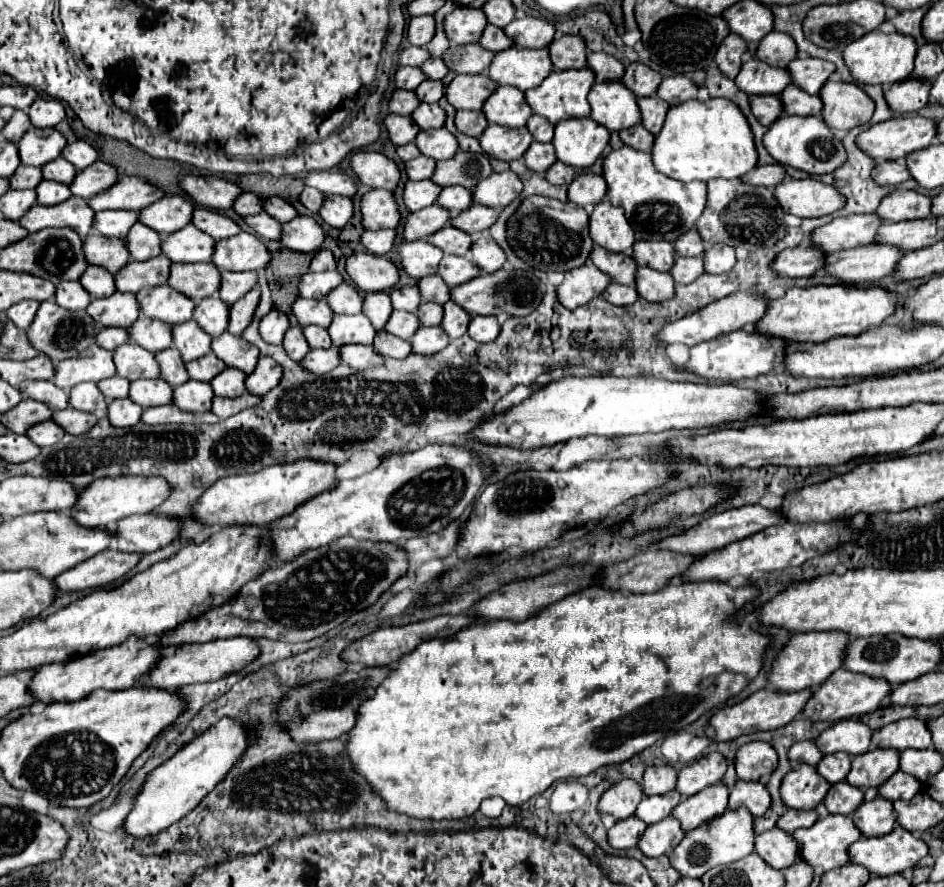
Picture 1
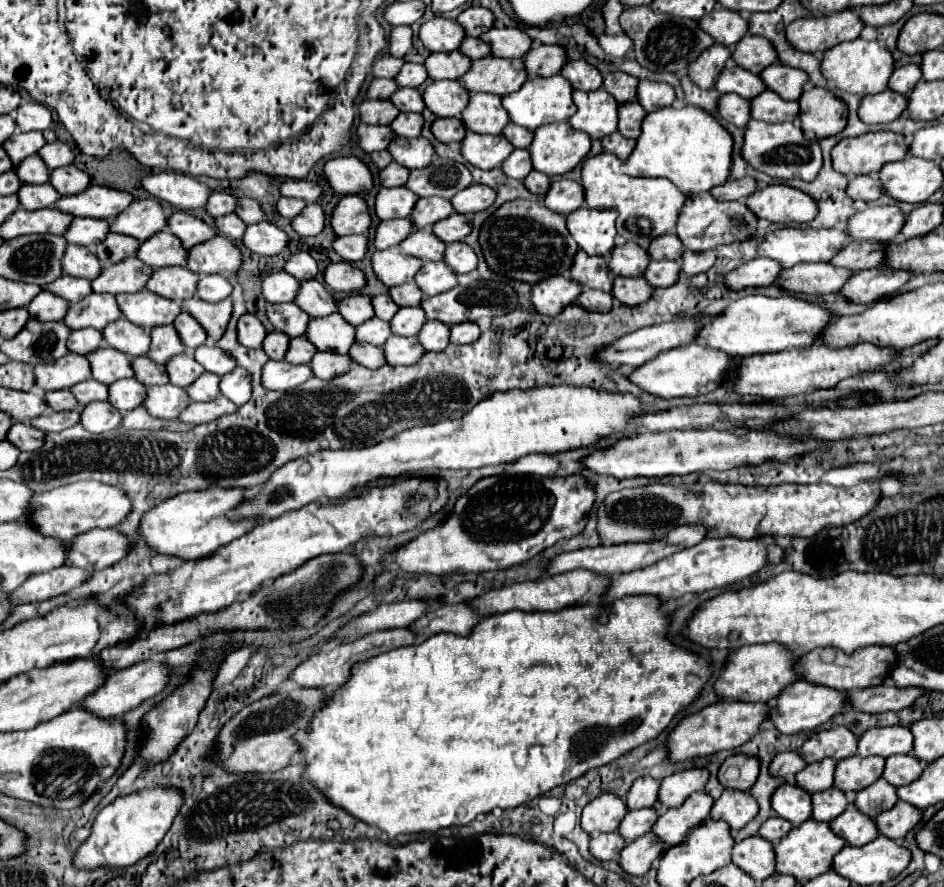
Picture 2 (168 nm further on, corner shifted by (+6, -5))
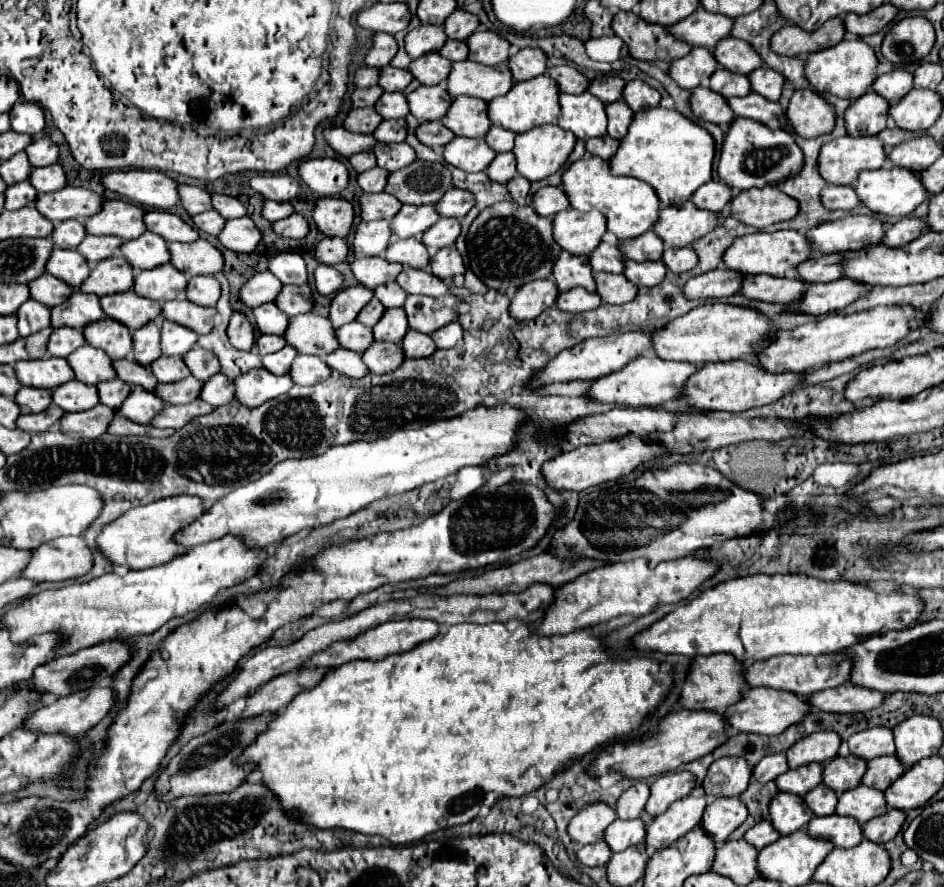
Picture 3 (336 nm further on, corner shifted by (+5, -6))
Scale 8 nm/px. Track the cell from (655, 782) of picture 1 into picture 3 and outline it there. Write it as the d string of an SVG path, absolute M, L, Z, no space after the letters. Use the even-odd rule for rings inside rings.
M637 781L631 785L617 801L615 811L621 819L635 819L645 811L645 803L649 799L649 785L645 781Z

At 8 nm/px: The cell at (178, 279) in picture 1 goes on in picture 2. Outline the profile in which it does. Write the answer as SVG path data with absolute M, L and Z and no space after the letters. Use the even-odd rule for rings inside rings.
M166 266L164 270L154 270L146 282L146 290L160 294L170 300L186 300L196 292L198 274L184 266Z

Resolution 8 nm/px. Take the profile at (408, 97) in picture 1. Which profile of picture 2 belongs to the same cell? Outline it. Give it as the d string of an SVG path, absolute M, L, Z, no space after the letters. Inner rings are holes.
M364 100L360 106L360 122L364 124L390 124L396 116L398 110L390 100Z

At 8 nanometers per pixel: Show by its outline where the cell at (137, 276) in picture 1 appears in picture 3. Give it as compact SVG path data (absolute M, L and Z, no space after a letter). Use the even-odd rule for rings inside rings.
M117 255L113 259L97 263L79 289L83 293L95 293L103 297L109 293L125 293L133 289L133 283L135 283L135 271L131 263L123 255Z

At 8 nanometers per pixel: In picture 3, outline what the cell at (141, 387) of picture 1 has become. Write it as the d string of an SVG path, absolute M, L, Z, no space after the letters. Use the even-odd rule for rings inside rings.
M113 379L113 381L99 383L97 389L99 389L101 403L105 403L107 407L111 407L113 411L119 411L121 409L121 403L131 393L131 387L127 383L123 383L121 379Z

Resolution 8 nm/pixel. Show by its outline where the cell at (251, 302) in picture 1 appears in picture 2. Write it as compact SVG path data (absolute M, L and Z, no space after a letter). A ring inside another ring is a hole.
M196 296L182 302L182 310L188 312L208 334L208 342L218 342L226 330L226 324L232 314L232 300L226 298L222 302L210 304L204 300L198 300Z

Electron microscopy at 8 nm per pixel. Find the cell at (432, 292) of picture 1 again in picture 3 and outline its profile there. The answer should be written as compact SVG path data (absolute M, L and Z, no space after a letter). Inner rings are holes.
M387 283L375 289L375 297L389 309L389 307L403 307L407 293L399 287L399 283Z

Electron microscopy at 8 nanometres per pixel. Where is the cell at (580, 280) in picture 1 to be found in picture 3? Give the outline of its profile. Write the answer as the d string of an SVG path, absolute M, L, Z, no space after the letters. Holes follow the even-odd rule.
M553 279L525 283L517 291L515 299L511 301L509 311L517 321L537 319L545 309L549 309L557 303L557 297L559 297L559 289Z

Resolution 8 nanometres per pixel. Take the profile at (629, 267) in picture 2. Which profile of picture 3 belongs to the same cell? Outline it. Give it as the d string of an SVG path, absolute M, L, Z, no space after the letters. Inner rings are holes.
M601 243L597 247L597 251L593 251L593 255L589 257L589 263L595 273L599 273L599 271L623 273L625 271L625 257L617 245L613 247L613 245Z

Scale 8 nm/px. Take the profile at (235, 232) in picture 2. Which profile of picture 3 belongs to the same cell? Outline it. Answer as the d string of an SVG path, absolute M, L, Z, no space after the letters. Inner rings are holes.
M205 211L205 213L197 215L197 217L193 217L193 221L195 221L195 227L197 227L199 231L205 231L205 233L215 235L215 237L217 237L217 235L223 231L223 227L225 227L225 219L223 219L217 211Z

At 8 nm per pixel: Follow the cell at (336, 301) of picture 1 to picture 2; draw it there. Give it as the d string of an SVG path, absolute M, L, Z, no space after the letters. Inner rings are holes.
M308 280L308 282L300 284L300 290L296 294L296 304L312 318L328 316L338 310L332 294L326 290L324 284L320 284L316 280Z

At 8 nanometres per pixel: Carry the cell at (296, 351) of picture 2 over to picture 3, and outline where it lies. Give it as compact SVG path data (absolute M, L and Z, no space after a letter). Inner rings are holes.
M285 345L281 351L261 357L261 361L263 361L263 367L273 371L275 375L285 375L285 373L289 373L295 357L297 357L297 351L291 345Z

